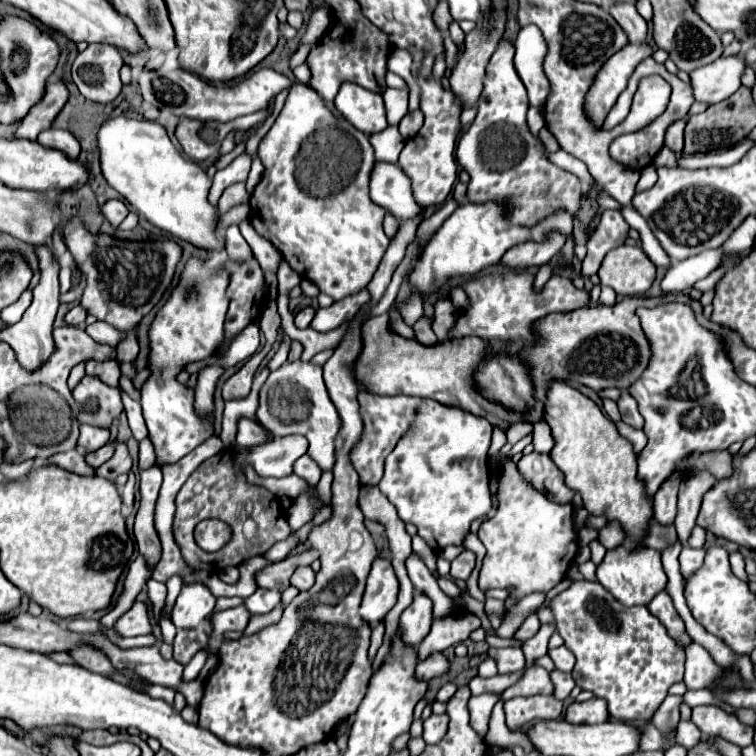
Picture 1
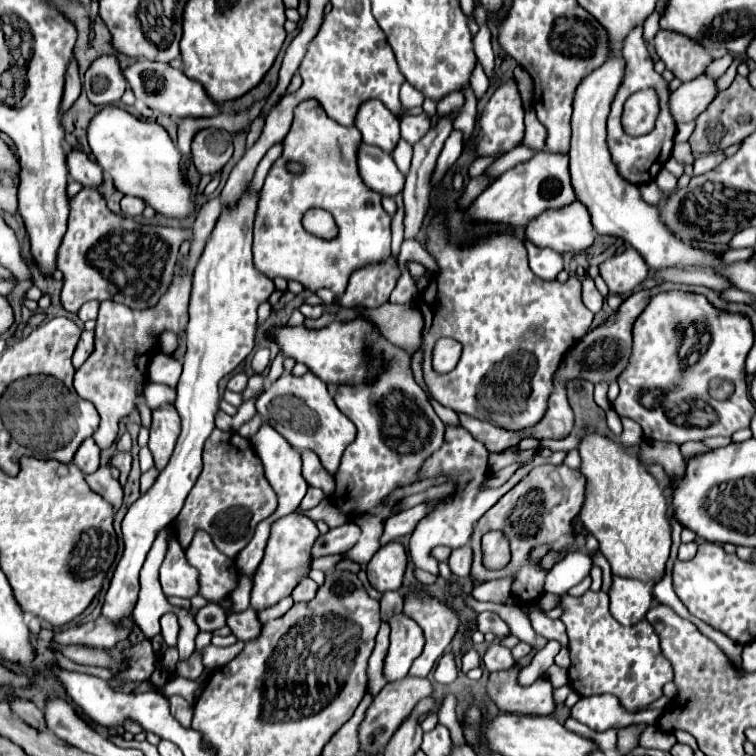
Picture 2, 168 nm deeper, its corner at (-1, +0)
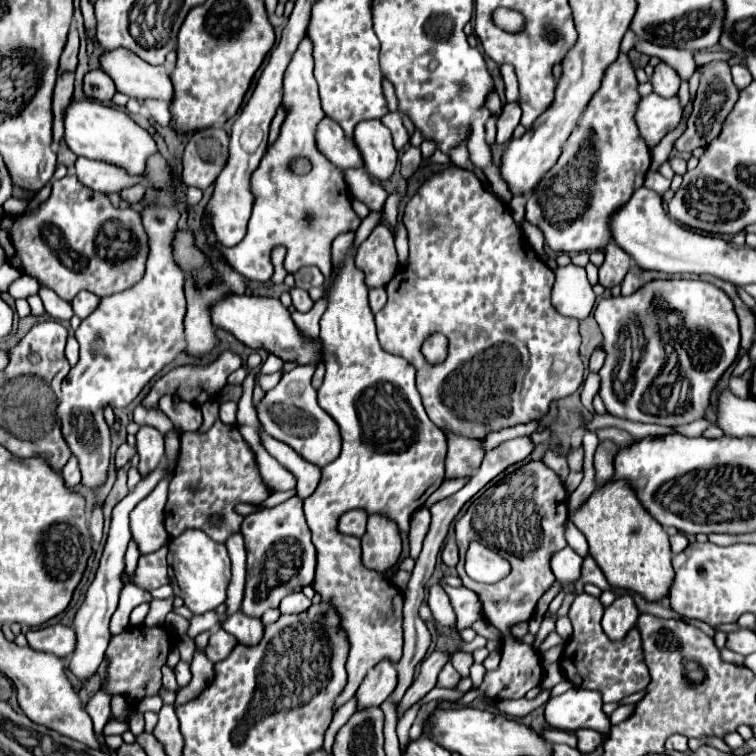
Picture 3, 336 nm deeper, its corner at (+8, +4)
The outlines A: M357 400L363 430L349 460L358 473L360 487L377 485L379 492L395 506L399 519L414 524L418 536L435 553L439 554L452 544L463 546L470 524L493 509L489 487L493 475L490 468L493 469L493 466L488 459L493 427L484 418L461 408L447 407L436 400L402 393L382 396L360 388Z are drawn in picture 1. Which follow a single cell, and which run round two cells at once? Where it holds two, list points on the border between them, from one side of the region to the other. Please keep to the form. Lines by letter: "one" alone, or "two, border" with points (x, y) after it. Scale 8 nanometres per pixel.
A: two, border (423, 399), (422, 404), (411, 421), (409, 429), (386, 456), (384, 469), (378, 484)

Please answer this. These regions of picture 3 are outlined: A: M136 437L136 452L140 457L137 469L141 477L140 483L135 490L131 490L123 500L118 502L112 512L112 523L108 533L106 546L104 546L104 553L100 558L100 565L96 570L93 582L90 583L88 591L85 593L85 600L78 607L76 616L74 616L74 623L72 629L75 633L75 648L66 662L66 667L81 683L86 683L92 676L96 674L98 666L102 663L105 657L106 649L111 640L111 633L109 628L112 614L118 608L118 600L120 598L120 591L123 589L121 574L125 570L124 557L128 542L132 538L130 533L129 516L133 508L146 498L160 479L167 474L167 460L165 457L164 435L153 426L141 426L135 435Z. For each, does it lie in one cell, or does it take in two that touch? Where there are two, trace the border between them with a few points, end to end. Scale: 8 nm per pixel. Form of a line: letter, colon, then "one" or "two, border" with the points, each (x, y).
A: two, border (163, 458), (152, 472), (141, 479)

